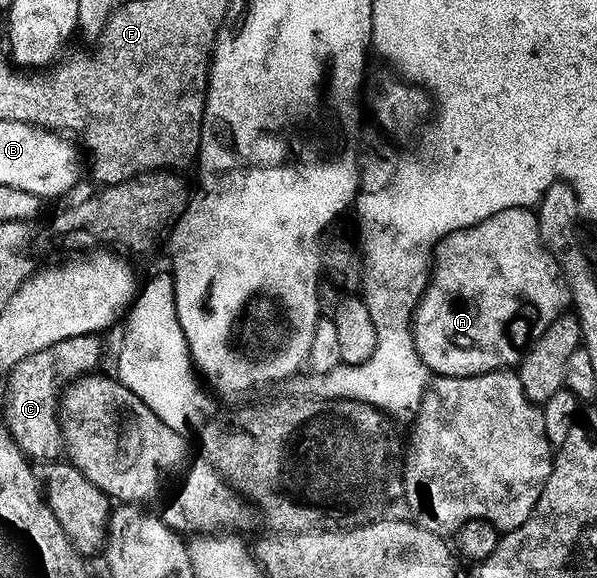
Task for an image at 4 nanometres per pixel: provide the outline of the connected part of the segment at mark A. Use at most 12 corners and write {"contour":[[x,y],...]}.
{"contour":[[538,212],[436,245],[411,315],[428,370],[511,367],[565,305]]}

